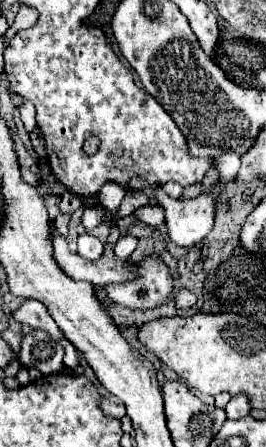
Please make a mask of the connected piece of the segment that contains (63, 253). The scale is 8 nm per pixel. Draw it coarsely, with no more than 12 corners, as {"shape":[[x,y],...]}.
{"shape":[[53,233],[53,258],[73,280],[95,286],[135,276],[131,260],[115,258],[107,246],[99,260],[69,252]]}

